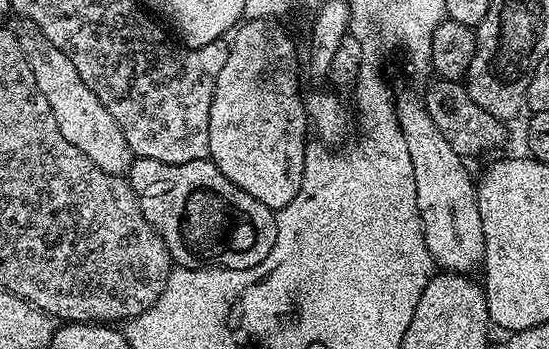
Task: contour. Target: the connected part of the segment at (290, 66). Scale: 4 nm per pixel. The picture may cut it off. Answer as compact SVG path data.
M245 20L231 34L226 63L222 66L222 72L218 75L218 83L214 87L214 99L210 103L210 151L208 156L222 171L222 175L226 175L226 179L230 179L235 185L242 187L242 191L254 195L254 199L266 203L266 207L270 207L273 211L279 211L286 207L286 203L295 199L302 187L304 150L306 148L304 136L310 133L310 122L308 112L304 110L305 94L300 93L300 73L296 70L296 45L288 38L286 30L268 29L268 26L270 25L267 20Z

